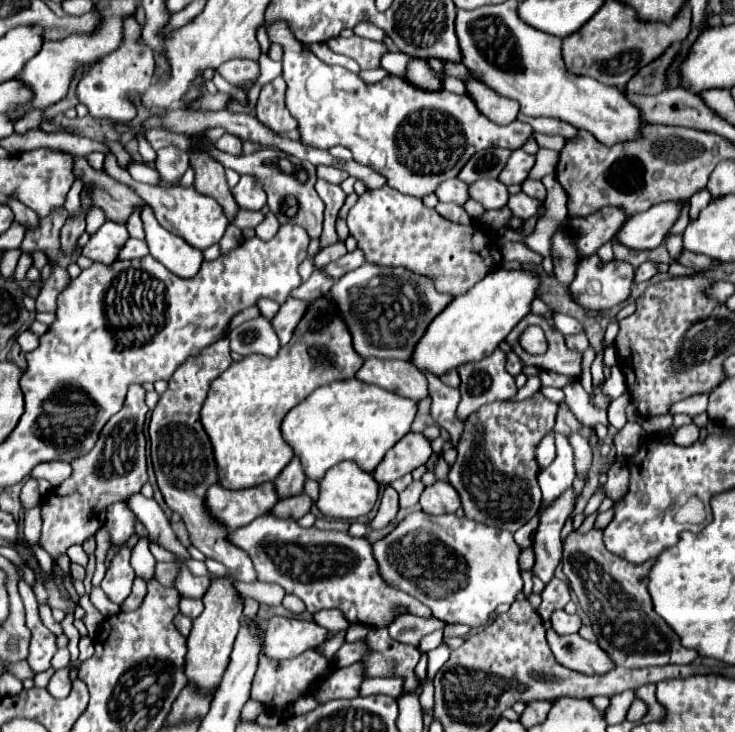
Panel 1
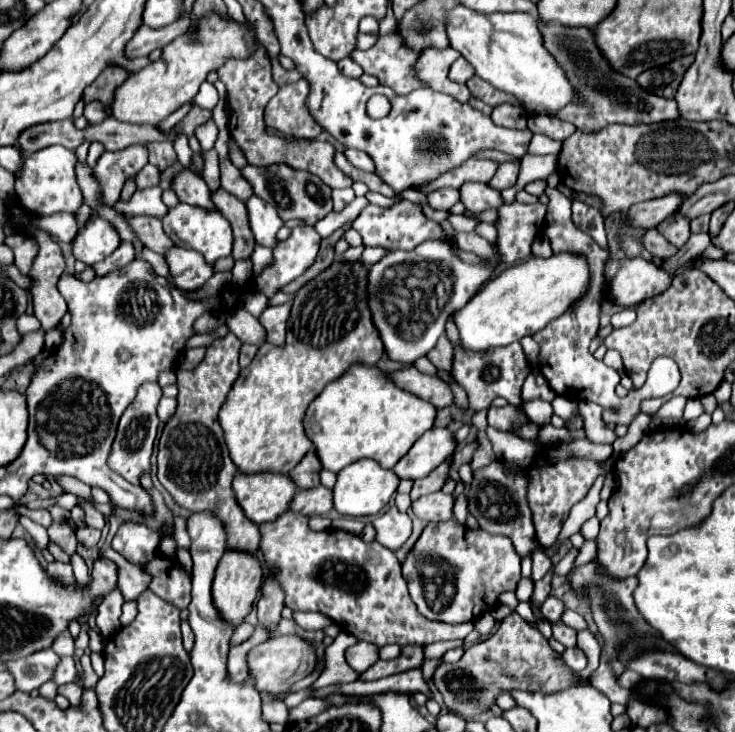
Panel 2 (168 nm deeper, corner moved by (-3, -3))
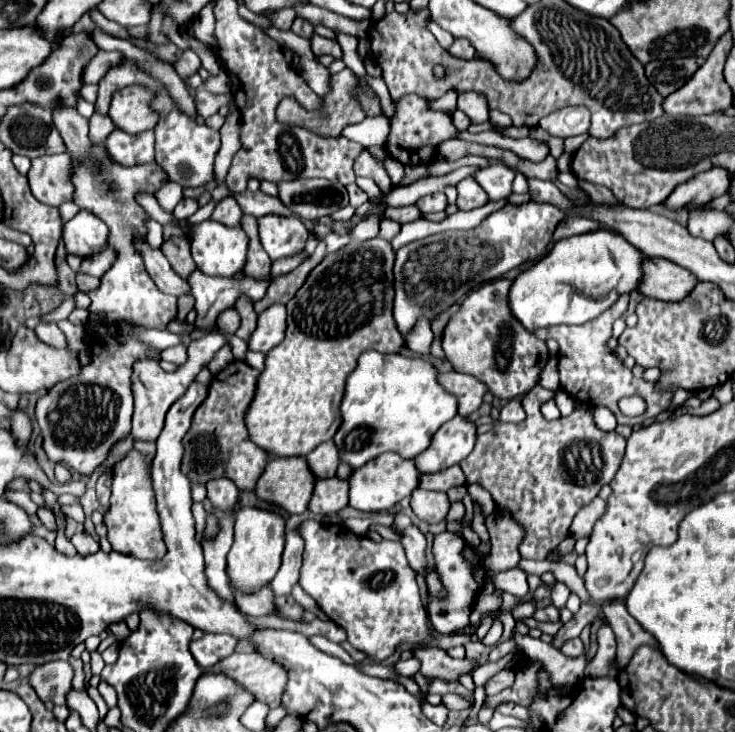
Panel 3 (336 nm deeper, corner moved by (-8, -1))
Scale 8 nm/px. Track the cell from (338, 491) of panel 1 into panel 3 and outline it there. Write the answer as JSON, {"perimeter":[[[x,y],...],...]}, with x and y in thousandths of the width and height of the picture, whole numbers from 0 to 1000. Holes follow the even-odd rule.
{"perimeter":[[[524,617],[491,639],[480,642],[475,650],[475,691],[494,699],[521,699],[535,694],[551,678],[556,678],[570,661],[570,645],[562,628],[548,628],[537,617]]]}

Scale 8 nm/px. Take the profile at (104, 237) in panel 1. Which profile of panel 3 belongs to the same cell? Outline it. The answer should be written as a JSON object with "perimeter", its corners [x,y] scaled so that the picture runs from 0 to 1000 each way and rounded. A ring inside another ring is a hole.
{"perimeter":[[[107,287],[107,292],[86,309],[86,331],[94,347],[124,350],[148,339],[148,311],[121,287]]]}

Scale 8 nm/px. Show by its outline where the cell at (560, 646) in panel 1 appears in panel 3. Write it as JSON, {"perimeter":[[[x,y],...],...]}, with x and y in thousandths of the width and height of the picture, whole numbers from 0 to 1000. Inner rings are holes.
{"perimeter":[[[799,854],[790,867],[796,888],[790,896],[777,899],[763,893],[758,885],[752,885],[750,880],[741,880],[739,874],[728,874],[722,869],[712,869],[712,866],[701,866],[701,877],[703,883],[714,891],[714,896],[720,896],[722,902],[733,902],[739,907],[739,913],[750,921],[750,934],[777,934],[785,937],[793,929],[793,915],[799,910],[799,888],[803,883],[803,858]]]}

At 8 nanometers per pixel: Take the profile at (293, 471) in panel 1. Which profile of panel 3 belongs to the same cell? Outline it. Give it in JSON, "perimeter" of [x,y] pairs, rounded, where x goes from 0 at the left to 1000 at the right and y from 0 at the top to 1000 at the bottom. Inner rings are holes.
{"perimeter":[[[453,601],[434,607],[434,612],[429,612],[418,623],[418,634],[431,656],[456,650],[456,642],[461,637],[461,623],[459,623],[459,612],[456,612]]]}

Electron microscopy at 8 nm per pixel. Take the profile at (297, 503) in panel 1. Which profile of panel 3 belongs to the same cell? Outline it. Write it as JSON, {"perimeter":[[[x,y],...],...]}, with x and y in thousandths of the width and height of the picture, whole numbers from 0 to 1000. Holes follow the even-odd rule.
{"perimeter":[[[461,653],[431,656],[418,694],[426,702],[442,702],[442,705],[456,702],[472,691],[472,669],[475,669],[472,656]]]}

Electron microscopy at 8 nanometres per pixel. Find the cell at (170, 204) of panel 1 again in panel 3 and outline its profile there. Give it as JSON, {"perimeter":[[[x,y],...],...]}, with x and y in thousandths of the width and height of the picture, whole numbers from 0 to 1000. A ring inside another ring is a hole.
{"perimeter":[[[276,301],[271,306],[252,303],[257,311],[260,347],[268,366],[282,377],[309,377],[314,380],[320,372],[331,369],[333,347],[336,347],[336,322],[328,311],[312,311],[306,306],[295,306],[290,301]]]}

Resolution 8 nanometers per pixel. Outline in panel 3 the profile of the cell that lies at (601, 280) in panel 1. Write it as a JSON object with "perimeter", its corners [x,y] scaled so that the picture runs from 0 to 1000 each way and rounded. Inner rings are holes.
{"perimeter":[[[878,352],[872,369],[875,380],[867,399],[878,407],[927,410],[948,388],[948,380],[940,372],[905,352]]]}

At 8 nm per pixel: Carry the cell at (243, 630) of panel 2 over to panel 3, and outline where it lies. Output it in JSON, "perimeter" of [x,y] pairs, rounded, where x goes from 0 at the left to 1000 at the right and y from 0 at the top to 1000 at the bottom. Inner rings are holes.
{"perimeter":[[[276,866],[276,872],[260,877],[260,893],[273,913],[284,913],[293,904],[314,896],[322,883],[322,872],[312,866]]]}

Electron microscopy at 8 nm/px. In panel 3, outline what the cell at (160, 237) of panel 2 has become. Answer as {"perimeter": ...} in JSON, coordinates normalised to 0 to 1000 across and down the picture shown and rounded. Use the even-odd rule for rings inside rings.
{"perimeter":[[[233,322],[233,328],[224,328],[219,333],[219,344],[246,380],[254,380],[263,372],[265,361],[257,344],[257,328],[252,322]]]}

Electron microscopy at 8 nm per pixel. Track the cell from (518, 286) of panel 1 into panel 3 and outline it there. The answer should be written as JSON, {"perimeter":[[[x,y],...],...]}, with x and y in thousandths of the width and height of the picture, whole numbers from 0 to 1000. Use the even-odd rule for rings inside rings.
{"perimeter":[[[810,314],[788,322],[777,322],[752,333],[750,344],[731,355],[720,369],[709,372],[693,393],[693,421],[698,432],[712,443],[714,451],[728,454],[731,448],[747,448],[755,443],[796,443],[826,423],[848,399],[867,396],[872,383],[875,347],[856,333],[848,322],[837,322],[826,314]]]}

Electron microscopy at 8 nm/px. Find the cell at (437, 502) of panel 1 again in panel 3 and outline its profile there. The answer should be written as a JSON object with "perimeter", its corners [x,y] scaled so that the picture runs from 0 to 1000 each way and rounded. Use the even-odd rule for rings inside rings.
{"perimeter":[[[567,667],[559,680],[559,694],[573,710],[584,716],[595,716],[605,710],[611,699],[611,683],[605,672],[584,672],[584,669]]]}

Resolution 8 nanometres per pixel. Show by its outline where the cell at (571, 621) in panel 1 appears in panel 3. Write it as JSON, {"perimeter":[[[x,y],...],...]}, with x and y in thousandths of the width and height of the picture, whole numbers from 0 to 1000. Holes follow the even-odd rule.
{"perimeter":[[[780,872],[780,874],[771,874],[766,883],[763,883],[763,891],[769,896],[788,896],[793,891],[793,877],[788,872]]]}

